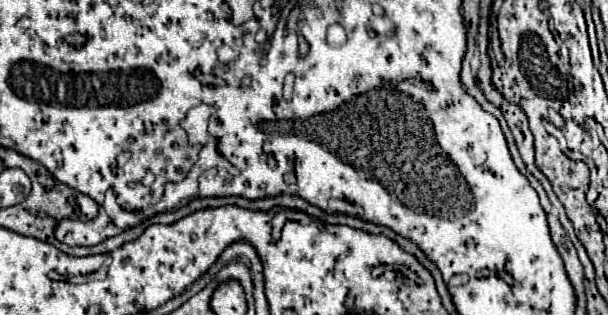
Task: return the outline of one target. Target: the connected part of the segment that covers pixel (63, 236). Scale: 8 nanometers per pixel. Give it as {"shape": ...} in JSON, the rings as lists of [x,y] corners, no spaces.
{"shape":[[[100,209],[98,217],[86,223],[78,219],[62,219],[62,223],[54,229],[54,237],[66,245],[96,245],[112,235],[118,235],[120,231],[122,229],[110,223],[104,209]]]}

